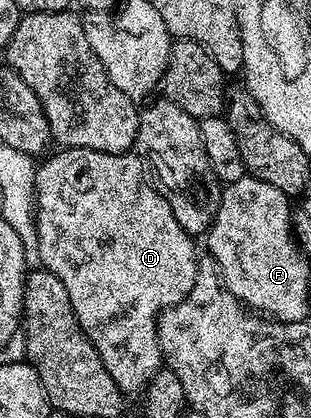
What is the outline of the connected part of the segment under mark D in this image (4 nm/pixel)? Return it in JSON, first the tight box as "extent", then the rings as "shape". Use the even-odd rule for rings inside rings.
{"extent":[35,146,199,396],"shape":[[[80,146],[59,148],[56,151],[55,155],[52,153],[44,157],[38,163],[35,172],[35,239],[39,245],[39,261],[42,269],[53,272],[53,276],[57,276],[61,284],[65,284],[65,292],[69,292],[69,304],[73,304],[73,312],[85,336],[91,341],[93,348],[97,348],[97,356],[101,356],[101,364],[109,368],[109,376],[113,376],[119,391],[125,396],[142,395],[150,386],[153,376],[164,365],[163,353],[159,347],[159,315],[164,310],[170,310],[172,306],[181,304],[181,300],[185,300],[185,296],[193,292],[199,267],[199,258],[197,253],[195,254],[196,239],[187,234],[185,228],[181,228],[181,224],[177,224],[177,216],[173,216],[173,208],[169,208],[166,198],[153,185],[145,169],[145,163],[138,153],[114,154]]]}

